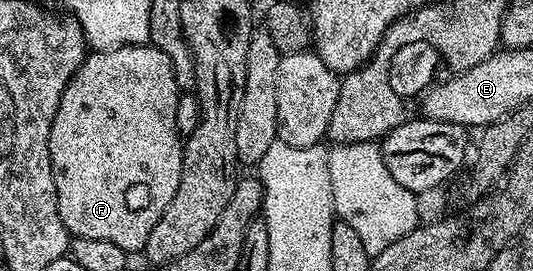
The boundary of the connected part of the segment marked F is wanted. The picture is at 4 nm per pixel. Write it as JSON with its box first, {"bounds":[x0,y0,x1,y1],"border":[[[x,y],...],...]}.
{"bounds":[49,45,183,255],"border":[[[120,45],[114,49],[99,49],[90,52],[85,62],[75,71],[75,75],[67,83],[63,95],[59,99],[59,107],[55,111],[55,119],[51,123],[49,136],[49,154],[51,167],[55,175],[55,191],[57,192],[57,210],[59,219],[63,219],[63,227],[73,237],[83,239],[107,239],[123,247],[126,253],[133,255],[135,251],[144,250],[147,235],[155,231],[163,211],[175,199],[175,191],[179,191],[179,179],[183,175],[183,135],[177,130],[177,98],[179,90],[175,71],[171,67],[171,59],[163,55],[154,45]]]}

